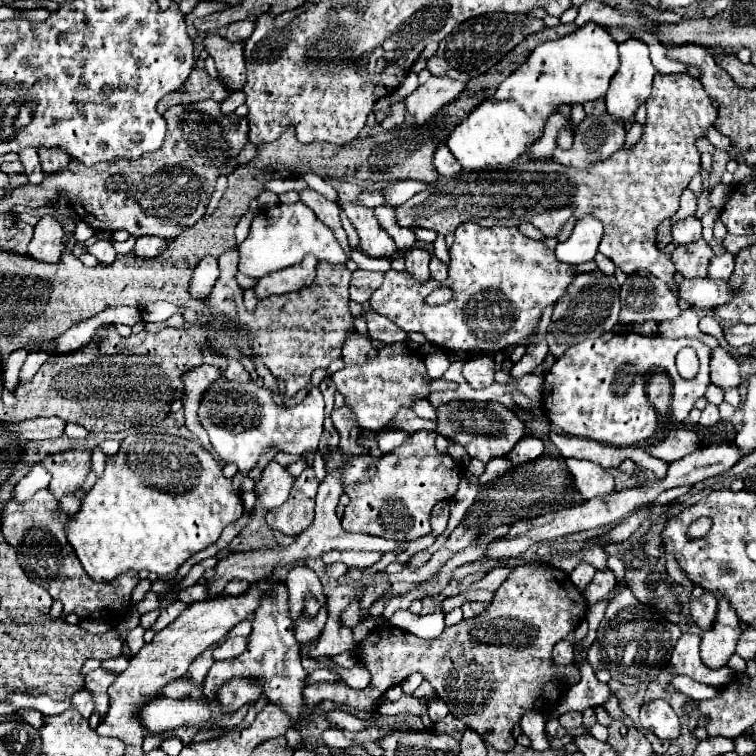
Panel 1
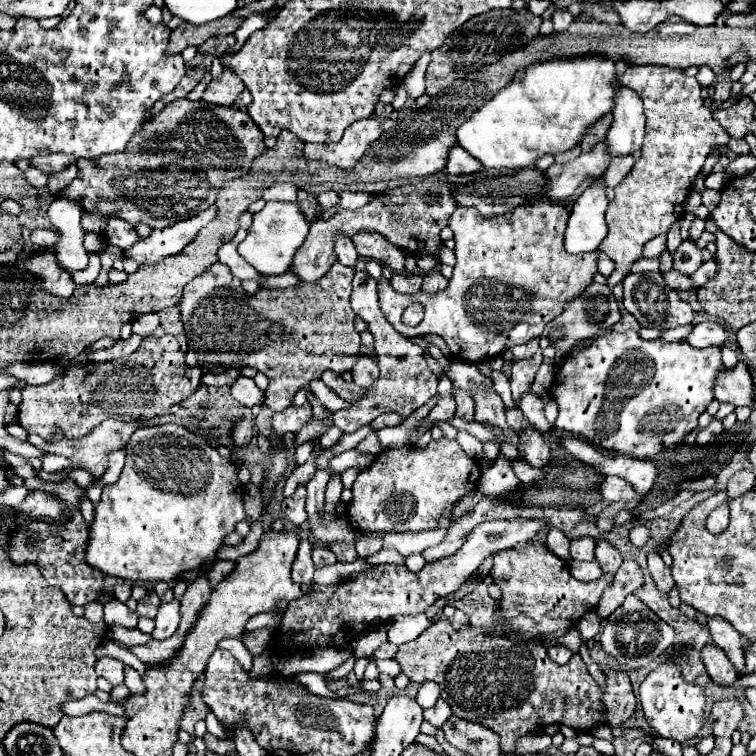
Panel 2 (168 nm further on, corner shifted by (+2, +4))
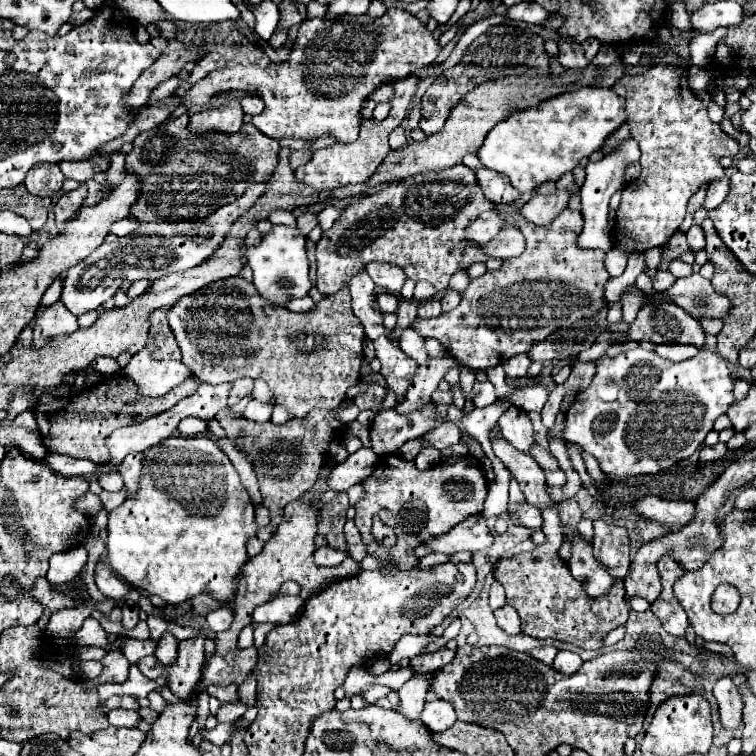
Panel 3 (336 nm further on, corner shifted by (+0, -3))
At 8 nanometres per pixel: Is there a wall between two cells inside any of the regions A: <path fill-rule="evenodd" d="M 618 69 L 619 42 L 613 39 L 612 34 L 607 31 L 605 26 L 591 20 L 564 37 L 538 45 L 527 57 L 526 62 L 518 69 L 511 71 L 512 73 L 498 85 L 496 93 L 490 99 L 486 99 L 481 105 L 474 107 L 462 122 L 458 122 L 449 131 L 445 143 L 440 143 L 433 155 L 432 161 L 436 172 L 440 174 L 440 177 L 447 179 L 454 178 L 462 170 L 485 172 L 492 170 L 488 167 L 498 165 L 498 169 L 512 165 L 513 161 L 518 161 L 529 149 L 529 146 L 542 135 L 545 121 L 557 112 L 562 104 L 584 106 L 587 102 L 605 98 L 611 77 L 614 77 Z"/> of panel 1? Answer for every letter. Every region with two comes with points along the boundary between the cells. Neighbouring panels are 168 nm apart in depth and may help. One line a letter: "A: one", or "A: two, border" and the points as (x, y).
A: two, border (445, 143), (449, 152), (462, 169)

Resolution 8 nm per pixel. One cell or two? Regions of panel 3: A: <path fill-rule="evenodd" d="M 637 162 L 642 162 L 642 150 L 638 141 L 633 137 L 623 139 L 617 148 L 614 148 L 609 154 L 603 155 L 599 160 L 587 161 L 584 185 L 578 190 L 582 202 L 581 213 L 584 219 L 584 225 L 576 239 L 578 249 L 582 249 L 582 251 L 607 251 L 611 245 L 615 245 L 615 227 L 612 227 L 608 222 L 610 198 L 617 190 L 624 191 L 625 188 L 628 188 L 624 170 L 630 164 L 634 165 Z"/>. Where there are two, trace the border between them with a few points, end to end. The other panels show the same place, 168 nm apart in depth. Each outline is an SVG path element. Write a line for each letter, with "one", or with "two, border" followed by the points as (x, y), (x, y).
A: one

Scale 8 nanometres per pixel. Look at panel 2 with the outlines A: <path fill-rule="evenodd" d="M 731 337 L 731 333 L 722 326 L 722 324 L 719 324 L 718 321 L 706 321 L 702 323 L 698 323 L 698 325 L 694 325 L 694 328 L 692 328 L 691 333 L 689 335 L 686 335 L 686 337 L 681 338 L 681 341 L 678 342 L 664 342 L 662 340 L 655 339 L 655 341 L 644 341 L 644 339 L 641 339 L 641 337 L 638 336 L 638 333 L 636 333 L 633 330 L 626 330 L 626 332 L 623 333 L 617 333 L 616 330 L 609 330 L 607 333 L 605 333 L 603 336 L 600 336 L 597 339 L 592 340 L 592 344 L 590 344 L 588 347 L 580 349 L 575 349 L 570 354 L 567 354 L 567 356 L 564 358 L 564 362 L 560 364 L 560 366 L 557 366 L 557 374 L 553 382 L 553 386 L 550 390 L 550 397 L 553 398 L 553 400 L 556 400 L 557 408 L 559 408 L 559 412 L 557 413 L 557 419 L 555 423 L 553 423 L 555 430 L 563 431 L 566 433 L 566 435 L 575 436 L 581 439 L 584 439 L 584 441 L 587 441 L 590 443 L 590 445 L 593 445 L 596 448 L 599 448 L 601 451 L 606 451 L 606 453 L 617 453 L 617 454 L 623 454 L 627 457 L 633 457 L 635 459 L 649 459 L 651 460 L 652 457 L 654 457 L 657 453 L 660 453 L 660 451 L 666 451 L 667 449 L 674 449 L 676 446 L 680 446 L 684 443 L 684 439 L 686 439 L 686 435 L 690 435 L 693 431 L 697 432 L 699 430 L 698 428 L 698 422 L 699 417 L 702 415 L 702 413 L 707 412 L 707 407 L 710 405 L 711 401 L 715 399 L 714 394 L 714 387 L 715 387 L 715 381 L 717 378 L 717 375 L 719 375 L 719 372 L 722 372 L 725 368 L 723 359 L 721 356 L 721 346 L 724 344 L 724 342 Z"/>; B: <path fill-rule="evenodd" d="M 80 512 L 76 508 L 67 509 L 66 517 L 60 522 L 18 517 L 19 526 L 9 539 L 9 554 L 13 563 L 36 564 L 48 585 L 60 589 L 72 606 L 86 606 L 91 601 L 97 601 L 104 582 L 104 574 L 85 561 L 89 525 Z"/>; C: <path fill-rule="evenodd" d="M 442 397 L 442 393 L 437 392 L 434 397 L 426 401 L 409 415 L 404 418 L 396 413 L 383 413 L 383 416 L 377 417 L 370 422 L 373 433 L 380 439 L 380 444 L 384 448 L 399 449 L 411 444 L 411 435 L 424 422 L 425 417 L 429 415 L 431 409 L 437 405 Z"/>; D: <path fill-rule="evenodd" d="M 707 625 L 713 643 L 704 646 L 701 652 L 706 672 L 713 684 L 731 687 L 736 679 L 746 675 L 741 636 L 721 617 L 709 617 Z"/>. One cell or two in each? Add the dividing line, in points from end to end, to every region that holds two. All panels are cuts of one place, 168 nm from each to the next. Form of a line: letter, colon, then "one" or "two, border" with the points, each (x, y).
A: two, border (680, 341), (696, 348), (713, 345), (720, 346)
B: one
C: two, border (405, 418), (398, 425), (384, 426), (375, 433)
D: two, border (712, 643), (715, 643), (725, 653), (738, 677)

